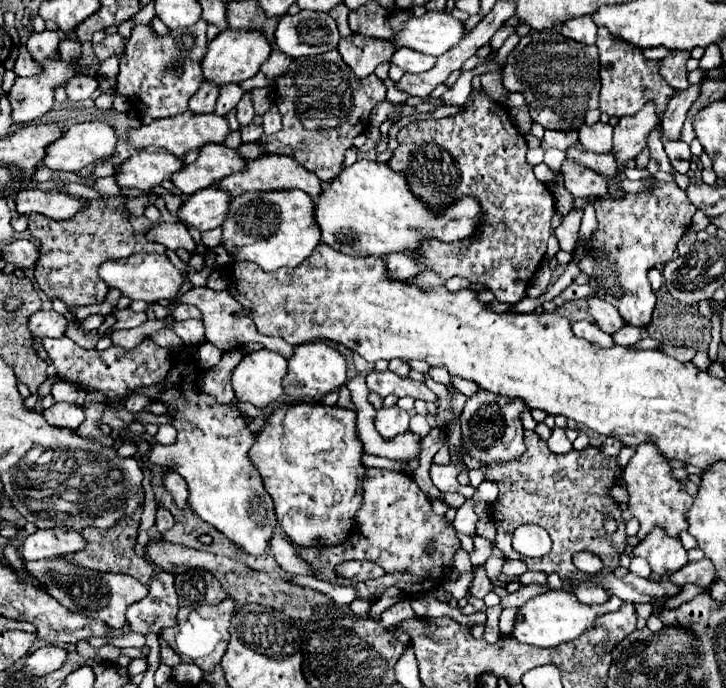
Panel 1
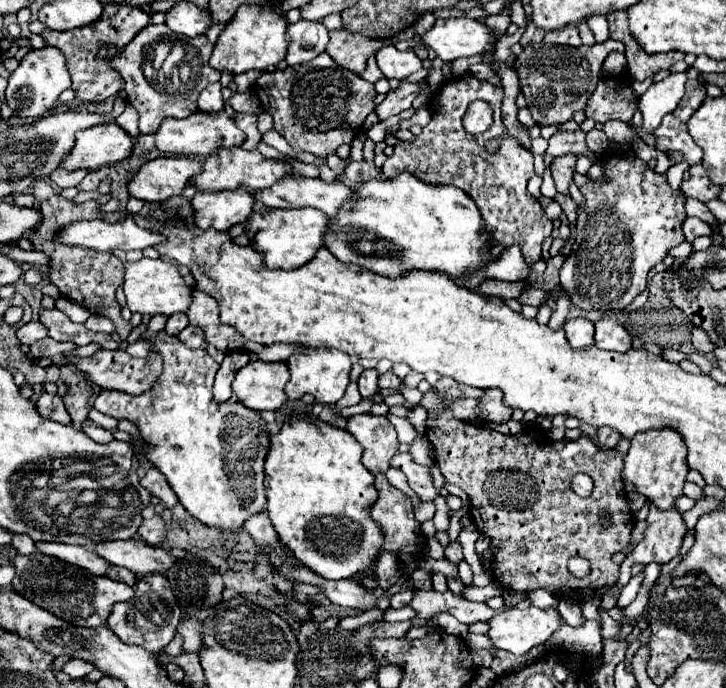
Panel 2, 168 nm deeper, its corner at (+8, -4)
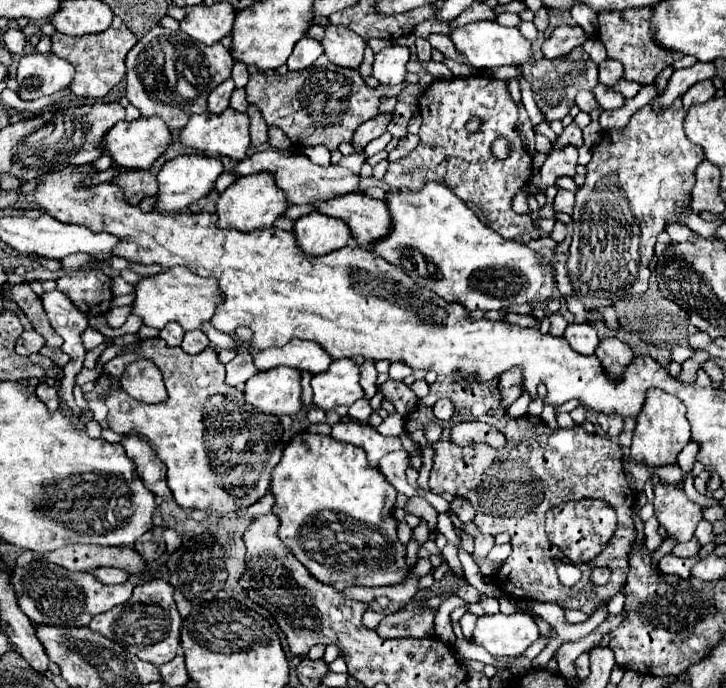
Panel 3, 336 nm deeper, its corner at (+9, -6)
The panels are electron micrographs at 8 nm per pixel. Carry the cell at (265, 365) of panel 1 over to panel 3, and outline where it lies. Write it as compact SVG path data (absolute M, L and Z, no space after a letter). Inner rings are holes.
M276 366L258 372L244 384L244 396L248 404L266 414L292 416L302 408L300 374L290 366Z

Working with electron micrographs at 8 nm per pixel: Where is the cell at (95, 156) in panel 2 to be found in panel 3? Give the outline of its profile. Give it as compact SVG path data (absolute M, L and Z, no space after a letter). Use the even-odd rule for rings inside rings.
M138 118L134 122L118 122L114 128L110 128L100 150L108 154L120 168L148 168L170 142L170 130L164 126L164 122L160 122L160 118Z

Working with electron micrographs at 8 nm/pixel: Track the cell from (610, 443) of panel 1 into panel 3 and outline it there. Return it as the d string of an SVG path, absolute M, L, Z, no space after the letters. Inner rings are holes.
M598 418L598 424L610 438L618 438L618 434L622 432L622 418Z

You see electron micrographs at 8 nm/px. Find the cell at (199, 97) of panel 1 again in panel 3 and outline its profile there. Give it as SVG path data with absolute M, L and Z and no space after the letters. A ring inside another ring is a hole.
M226 80L220 86L216 86L208 96L208 110L214 114L222 114L228 108L228 98L230 98L232 90L234 90L232 80Z

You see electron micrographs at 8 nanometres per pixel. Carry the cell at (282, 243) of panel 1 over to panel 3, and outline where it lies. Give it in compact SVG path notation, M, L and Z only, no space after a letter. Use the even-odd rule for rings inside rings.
M320 212L298 218L294 222L294 236L298 248L308 256L324 256L346 246L352 238L346 222Z

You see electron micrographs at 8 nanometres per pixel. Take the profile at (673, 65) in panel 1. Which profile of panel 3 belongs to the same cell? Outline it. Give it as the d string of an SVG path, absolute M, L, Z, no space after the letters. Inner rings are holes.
M652 8L644 10L622 10L622 12L612 12L612 14L598 14L600 18L600 30L598 30L598 40L608 50L608 58L616 58L624 64L624 78L634 80L642 86L652 84L656 76L670 66L674 60L682 58L680 52L668 52L660 46L656 46L650 38L650 26L648 18L652 14Z

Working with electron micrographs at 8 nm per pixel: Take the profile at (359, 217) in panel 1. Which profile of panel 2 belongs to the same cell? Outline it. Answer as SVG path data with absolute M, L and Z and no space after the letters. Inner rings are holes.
M403 172L393 180L369 180L361 184L355 196L329 224L325 246L347 264L357 264L391 278L401 276L409 270L437 270L449 274L451 278L459 278L485 270L501 256L497 248L493 250L491 236L485 230L485 222L475 202L465 192L449 184L425 184L409 172Z

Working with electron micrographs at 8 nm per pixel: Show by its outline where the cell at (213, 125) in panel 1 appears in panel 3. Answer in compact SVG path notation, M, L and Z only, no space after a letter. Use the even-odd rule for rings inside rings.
M232 108L224 110L222 114L212 114L212 112L204 112L204 114L192 114L188 124L180 130L180 144L184 148L194 148L194 150L202 150L208 154L218 154L218 156L228 156L232 160L242 160L248 154L248 146L250 146L250 132L248 132L248 114L240 114Z

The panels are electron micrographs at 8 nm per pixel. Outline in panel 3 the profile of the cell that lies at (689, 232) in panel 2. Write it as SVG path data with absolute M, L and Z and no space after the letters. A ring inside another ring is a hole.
M670 226L668 228L668 234L674 242L686 242L694 232L688 228L688 226Z

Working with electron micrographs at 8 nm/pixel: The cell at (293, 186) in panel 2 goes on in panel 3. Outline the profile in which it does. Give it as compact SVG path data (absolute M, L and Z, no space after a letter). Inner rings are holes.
M350 192L332 200L314 202L314 208L326 216L344 220L350 226L352 238L368 248L376 238L388 234L390 214L382 200L372 200L360 192Z

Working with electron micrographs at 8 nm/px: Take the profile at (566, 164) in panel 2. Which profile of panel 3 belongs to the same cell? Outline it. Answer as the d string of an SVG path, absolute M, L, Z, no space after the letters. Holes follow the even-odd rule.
M568 146L568 150L560 150L556 154L554 150L548 154L542 170L530 178L530 184L538 190L544 192L546 186L554 186L560 176L574 176L576 174L576 164L578 164L578 150Z

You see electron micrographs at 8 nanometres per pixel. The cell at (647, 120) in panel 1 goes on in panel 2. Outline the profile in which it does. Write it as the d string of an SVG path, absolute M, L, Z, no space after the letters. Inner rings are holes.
M669 74L665 80L655 82L643 96L641 96L641 114L643 114L643 128L647 132L653 132L661 118L677 108L685 94L685 82L687 74Z

